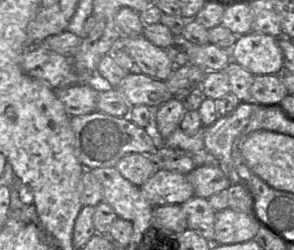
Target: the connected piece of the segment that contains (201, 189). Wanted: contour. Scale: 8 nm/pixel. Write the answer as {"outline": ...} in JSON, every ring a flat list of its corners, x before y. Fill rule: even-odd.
{"outline":[[199,166,187,173,186,178,194,189,197,197,210,196,226,191,231,182,225,172,218,166]]}

